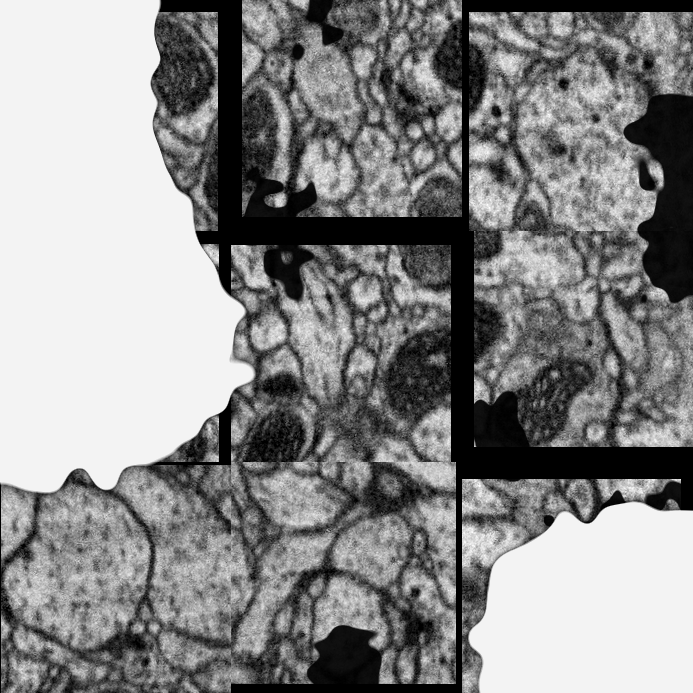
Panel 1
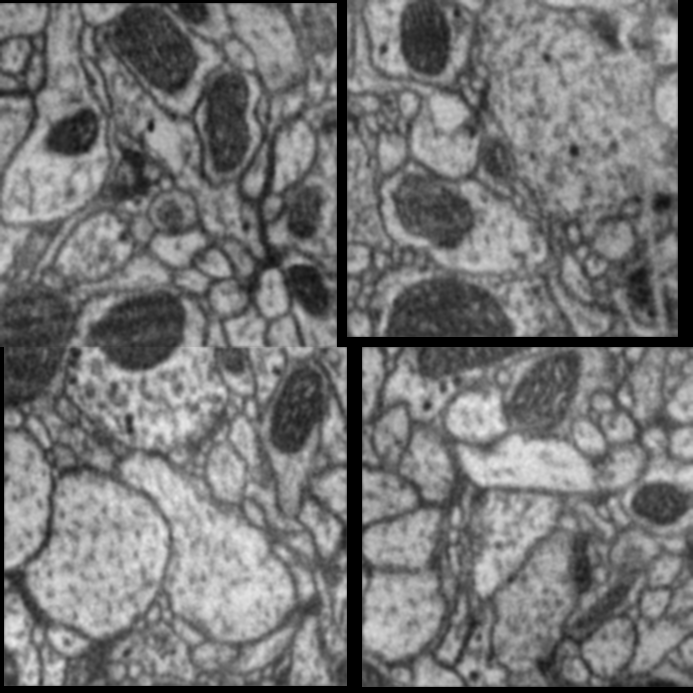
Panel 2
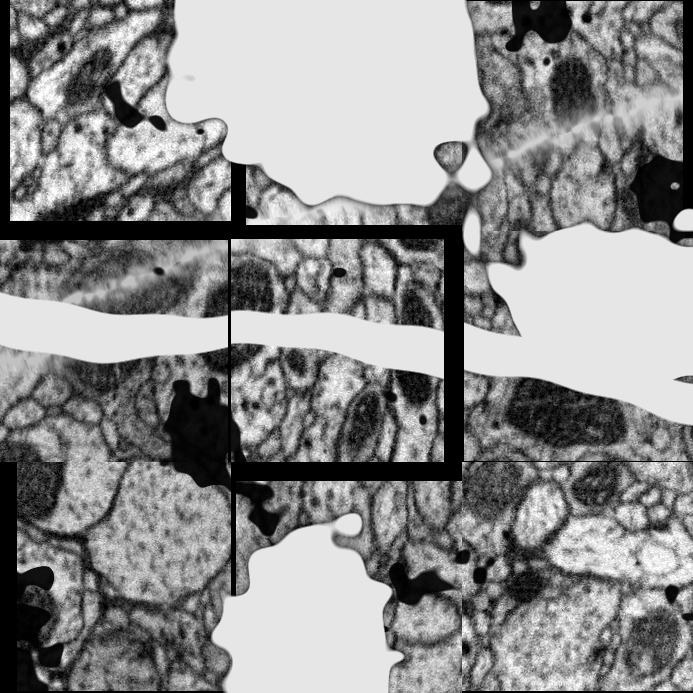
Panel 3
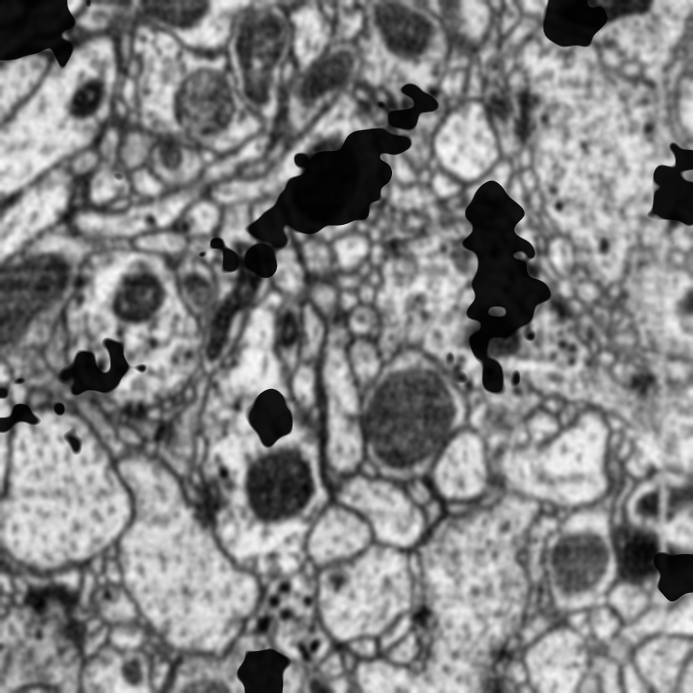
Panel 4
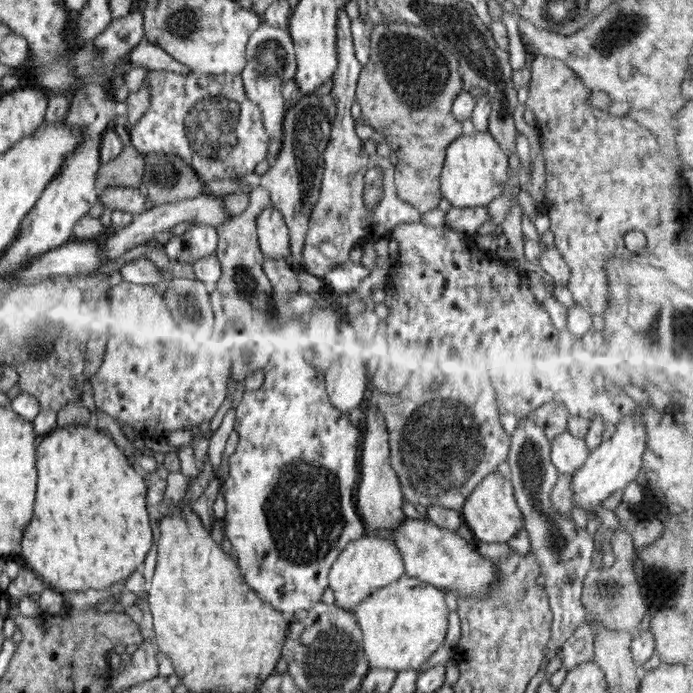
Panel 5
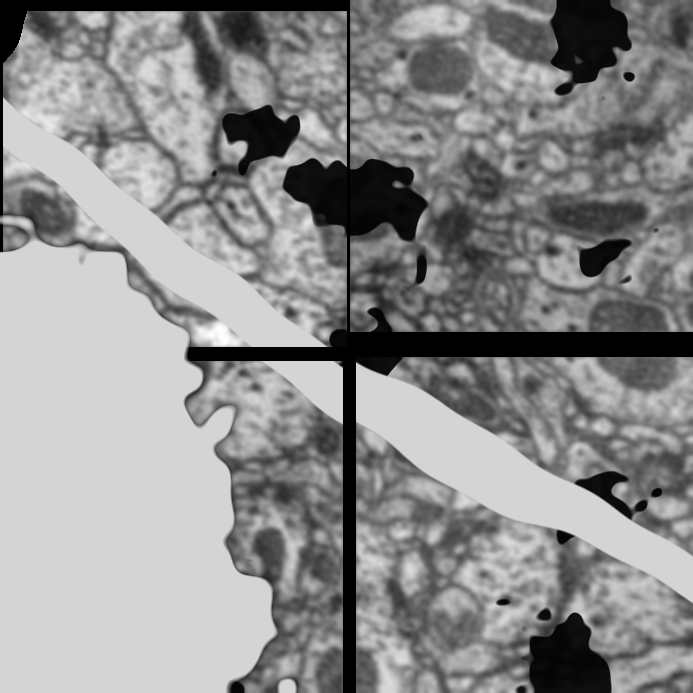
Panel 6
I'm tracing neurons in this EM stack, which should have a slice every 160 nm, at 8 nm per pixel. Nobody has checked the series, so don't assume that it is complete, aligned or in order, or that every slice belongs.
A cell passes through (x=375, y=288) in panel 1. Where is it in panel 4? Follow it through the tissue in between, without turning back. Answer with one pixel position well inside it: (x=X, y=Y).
(x=351, y=251)

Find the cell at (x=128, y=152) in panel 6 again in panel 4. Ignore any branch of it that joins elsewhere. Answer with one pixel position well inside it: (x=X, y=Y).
(x=362, y=598)

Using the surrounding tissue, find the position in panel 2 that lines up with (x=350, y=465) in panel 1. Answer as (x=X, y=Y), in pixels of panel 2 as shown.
(x=381, y=457)

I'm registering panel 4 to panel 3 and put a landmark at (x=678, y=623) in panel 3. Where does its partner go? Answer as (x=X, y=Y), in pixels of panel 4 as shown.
(x=600, y=549)

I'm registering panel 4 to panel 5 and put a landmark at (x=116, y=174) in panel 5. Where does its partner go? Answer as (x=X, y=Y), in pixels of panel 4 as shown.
(x=111, y=142)

